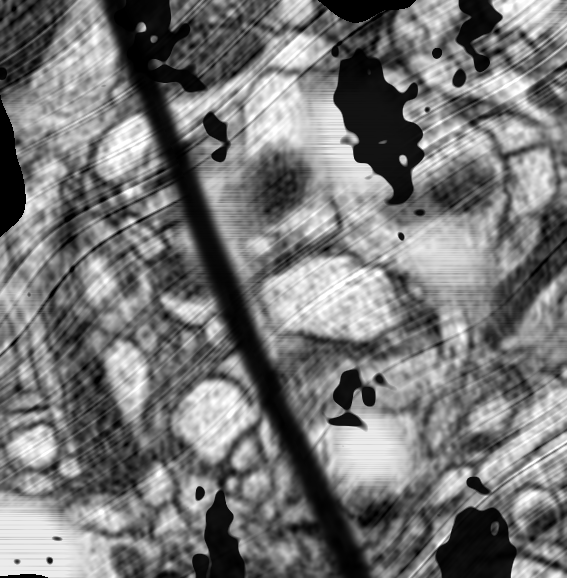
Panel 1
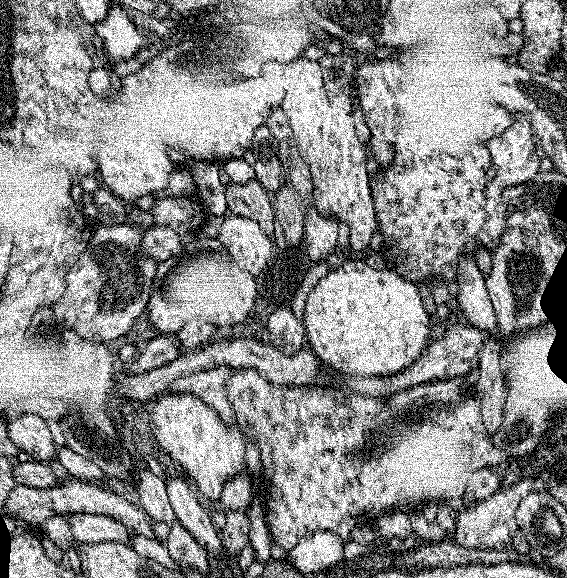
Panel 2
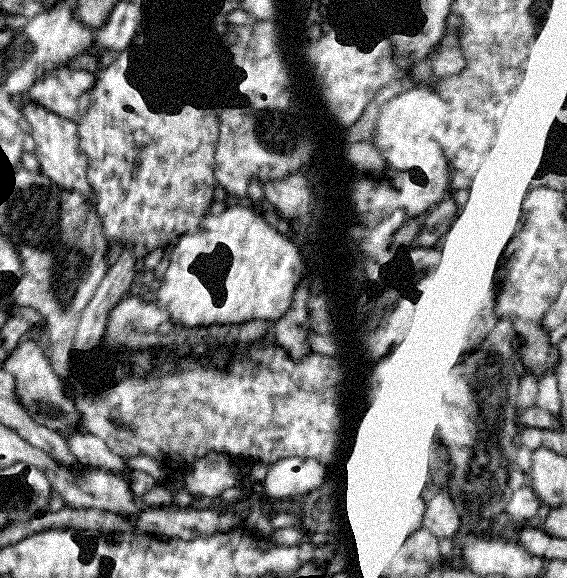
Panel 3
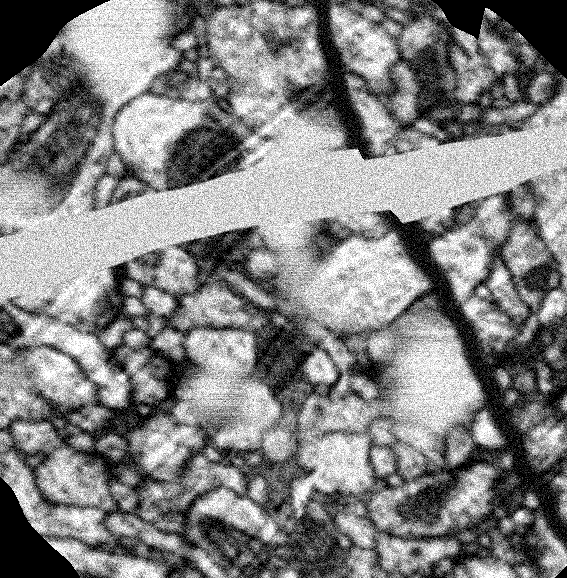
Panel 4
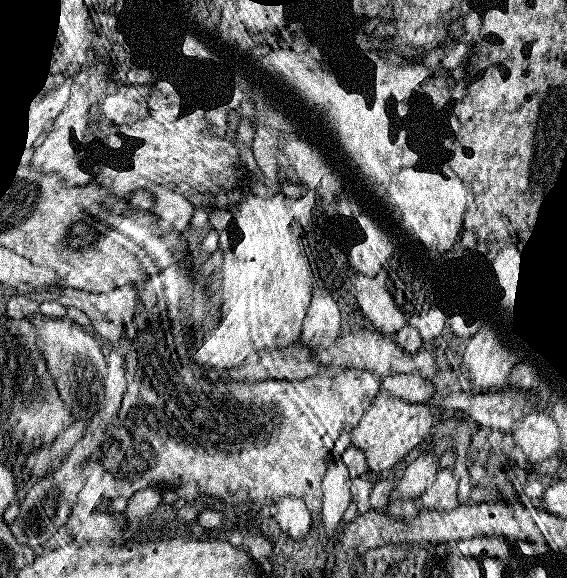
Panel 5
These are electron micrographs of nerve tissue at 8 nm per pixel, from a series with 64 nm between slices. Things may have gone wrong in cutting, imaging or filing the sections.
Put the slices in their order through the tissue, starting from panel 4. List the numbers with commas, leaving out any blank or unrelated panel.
4, 1, 3, 2, 5

